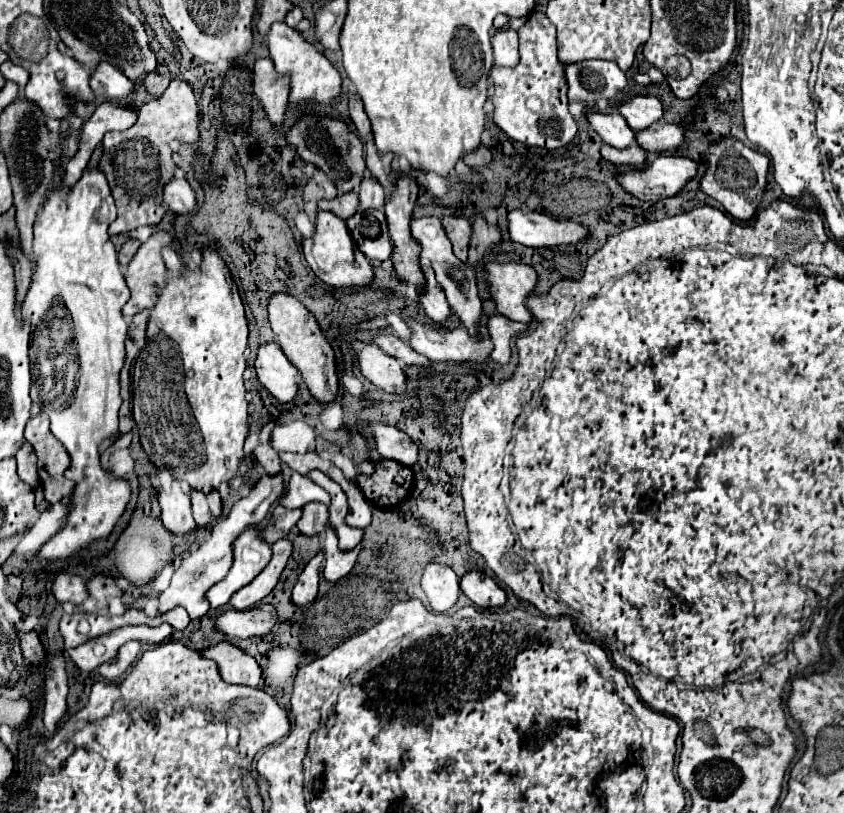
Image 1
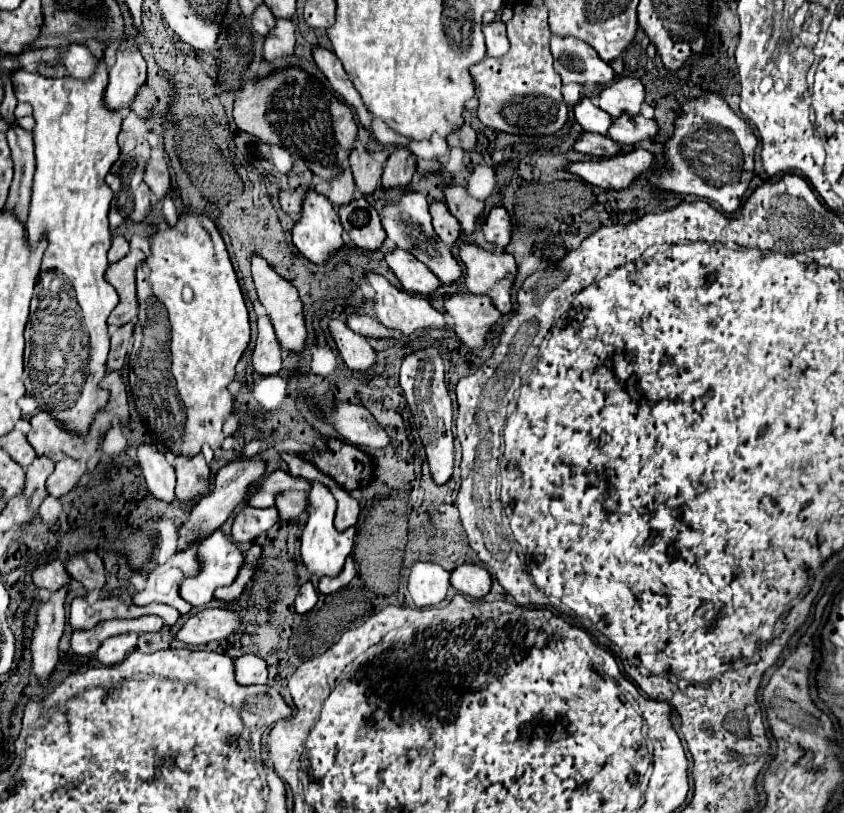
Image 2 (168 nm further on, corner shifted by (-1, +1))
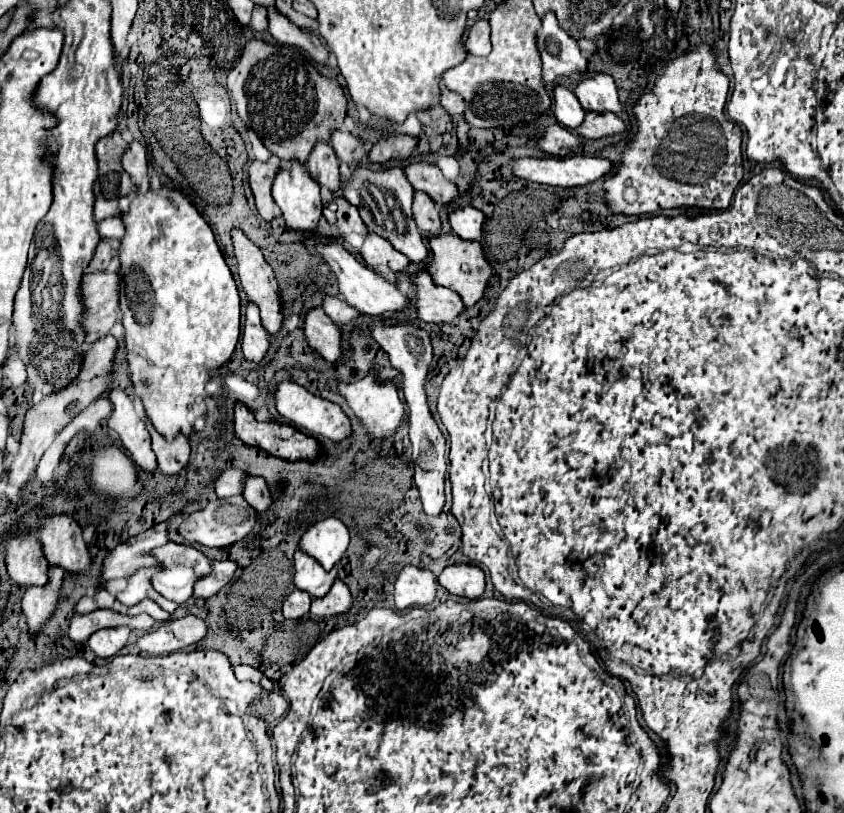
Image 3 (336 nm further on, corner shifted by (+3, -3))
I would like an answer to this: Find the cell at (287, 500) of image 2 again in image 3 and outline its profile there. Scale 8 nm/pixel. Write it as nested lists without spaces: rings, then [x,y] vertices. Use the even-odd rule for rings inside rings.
[[[247,475],[245,481],[243,481],[243,499],[253,507],[257,509],[259,513],[263,513],[269,505],[271,505],[271,493],[269,493],[269,487],[265,483],[265,479],[261,477],[253,477],[253,475]]]

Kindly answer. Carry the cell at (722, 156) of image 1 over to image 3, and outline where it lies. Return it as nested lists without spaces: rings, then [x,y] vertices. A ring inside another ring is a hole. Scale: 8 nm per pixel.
[[[707,43],[691,45],[683,55],[661,63],[655,85],[633,105],[637,131],[621,151],[621,161],[617,163],[613,175],[603,181],[603,199],[613,215],[645,215],[677,207],[725,211],[729,207],[733,193],[743,179],[743,133],[735,121],[725,117],[727,89],[729,79],[717,65],[715,53]]]

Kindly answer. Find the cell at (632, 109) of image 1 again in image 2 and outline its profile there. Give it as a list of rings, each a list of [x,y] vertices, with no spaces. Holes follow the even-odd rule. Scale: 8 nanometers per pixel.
[[[621,77],[609,83],[597,99],[597,105],[611,117],[621,117],[621,113],[637,115],[645,103],[645,87],[635,77]]]

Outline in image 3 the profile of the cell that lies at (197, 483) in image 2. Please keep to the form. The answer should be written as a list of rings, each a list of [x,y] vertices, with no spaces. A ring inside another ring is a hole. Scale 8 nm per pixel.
[[[147,419],[147,429],[151,433],[151,449],[157,457],[157,465],[167,475],[177,475],[189,463],[189,441],[185,435],[177,435],[173,441],[167,441]]]

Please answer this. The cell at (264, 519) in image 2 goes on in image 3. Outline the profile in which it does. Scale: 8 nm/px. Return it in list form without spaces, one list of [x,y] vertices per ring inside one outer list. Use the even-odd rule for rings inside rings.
[[[237,495],[237,497],[209,501],[203,509],[189,513],[177,527],[177,533],[189,543],[199,543],[205,547],[229,547],[235,541],[241,541],[253,529],[255,521],[257,521],[257,511],[251,509],[251,505],[243,501],[243,497]]]

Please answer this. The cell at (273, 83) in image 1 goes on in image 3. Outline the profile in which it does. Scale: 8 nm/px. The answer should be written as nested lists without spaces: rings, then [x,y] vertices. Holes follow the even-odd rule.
[[[255,5],[255,7],[253,7],[253,15],[251,15],[249,27],[251,27],[253,31],[257,31],[257,33],[267,31],[267,11],[265,11],[263,5]]]

